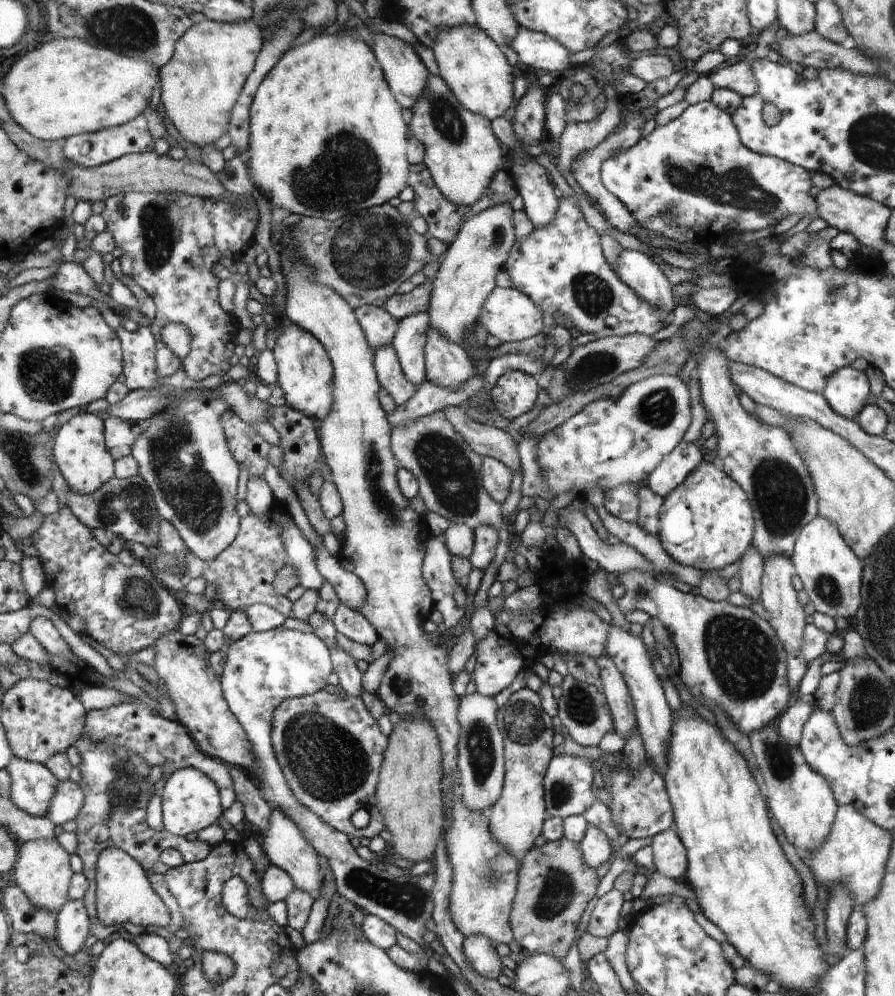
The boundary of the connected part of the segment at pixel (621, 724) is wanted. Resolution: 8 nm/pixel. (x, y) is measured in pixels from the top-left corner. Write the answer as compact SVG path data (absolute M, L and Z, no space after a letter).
M604 654L602 658L596 658L602 690L606 695L611 714L614 716L615 730L630 738L637 729L636 712L628 687L620 674L620 670L614 666L614 662Z

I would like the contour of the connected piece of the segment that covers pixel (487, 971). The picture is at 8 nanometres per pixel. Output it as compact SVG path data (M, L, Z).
M484 934L465 937L463 952L468 966L474 968L476 974L480 974L482 978L494 980L502 974L502 962L496 950L492 948L491 939L486 938Z

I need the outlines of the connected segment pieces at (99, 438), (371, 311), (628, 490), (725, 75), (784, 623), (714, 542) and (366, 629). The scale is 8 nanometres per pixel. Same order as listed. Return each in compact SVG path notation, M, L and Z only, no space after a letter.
M72 413L56 431L55 460L71 490L84 496L96 494L117 476L117 460L107 443L106 421L98 413Z
M366 305L354 310L374 350L383 349L395 341L399 321L384 307Z
M646 481L642 484L627 483L626 485L618 486L614 490L608 490L608 492L604 493L604 508L612 516L620 518L624 522L636 523L639 520L639 494L642 492L644 485L646 485Z
M754 50L742 58L728 61L718 68L714 68L708 73L708 78L714 84L715 89L730 89L741 97L754 96L758 90L759 80L756 79L750 60L758 60Z
M770 554L770 556L766 556L763 564L759 602L764 606L765 616L768 617L768 622L772 623L774 632L778 634L778 640L783 642L787 649L787 675L792 687L792 696L798 699L800 680L804 677L809 662L804 660L804 654L802 654L802 640L804 640L802 636L804 636L804 626L806 626L806 614L798 600L798 592L792 586L792 576L794 576L794 568L792 568L792 562L788 555Z
M702 460L692 474L686 476L670 494L663 498L660 508L660 530L657 534L664 552L684 566L702 571L716 571L740 561L744 550L754 540L755 518L750 496L735 479L724 470L718 469L712 462Z
M340 604L331 616L332 622L340 634L354 642L371 646L379 639L376 630L360 611L352 610Z

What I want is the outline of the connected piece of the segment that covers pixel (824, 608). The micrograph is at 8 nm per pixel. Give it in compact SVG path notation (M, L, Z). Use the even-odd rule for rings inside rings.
M818 516L808 522L795 542L795 552L791 554L795 562L796 574L803 582L816 612L832 618L843 617L852 620L859 612L862 586L862 560L848 546L835 522Z

